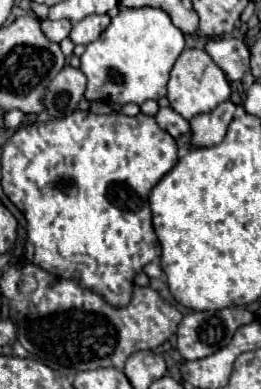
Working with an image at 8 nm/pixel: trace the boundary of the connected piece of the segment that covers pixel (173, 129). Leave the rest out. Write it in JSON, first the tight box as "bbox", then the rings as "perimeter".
{"bbox":[154,108,190,138],"perimeter":[[[160,108],[154,118],[156,118],[156,122],[160,124],[160,128],[164,128],[172,138],[184,136],[184,134],[190,132],[188,120],[184,120],[184,118],[182,118],[178,112],[174,112],[172,108]]]}

